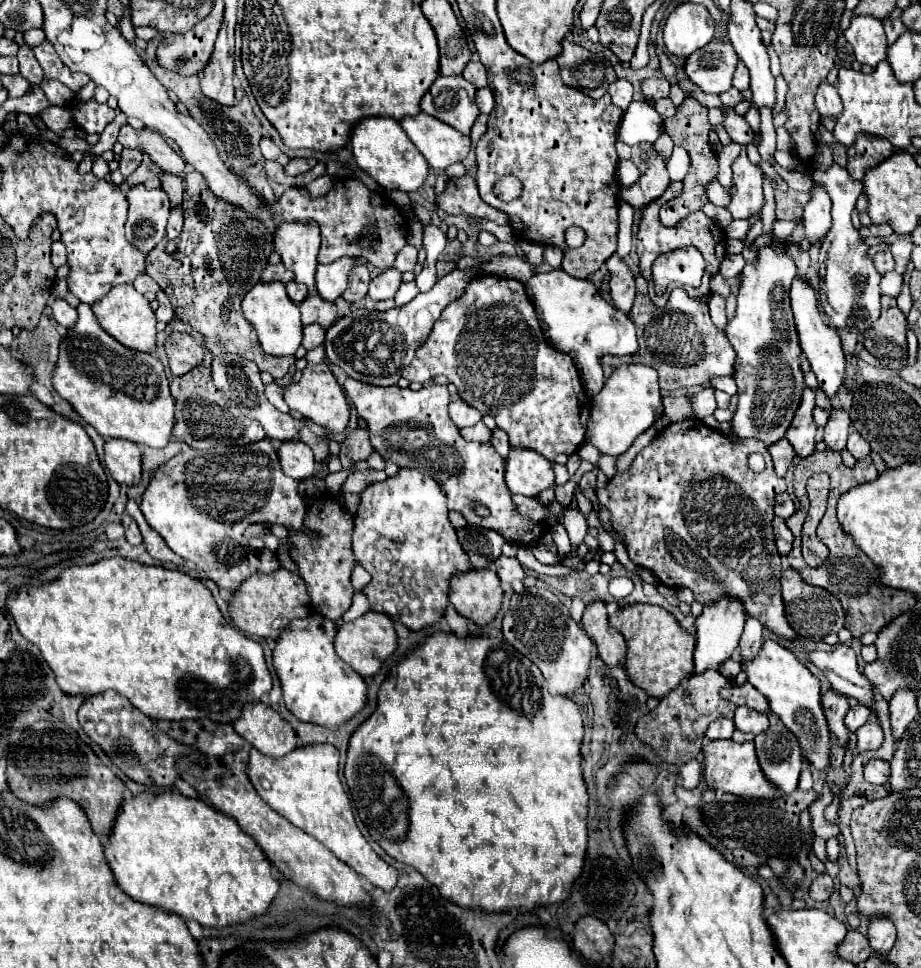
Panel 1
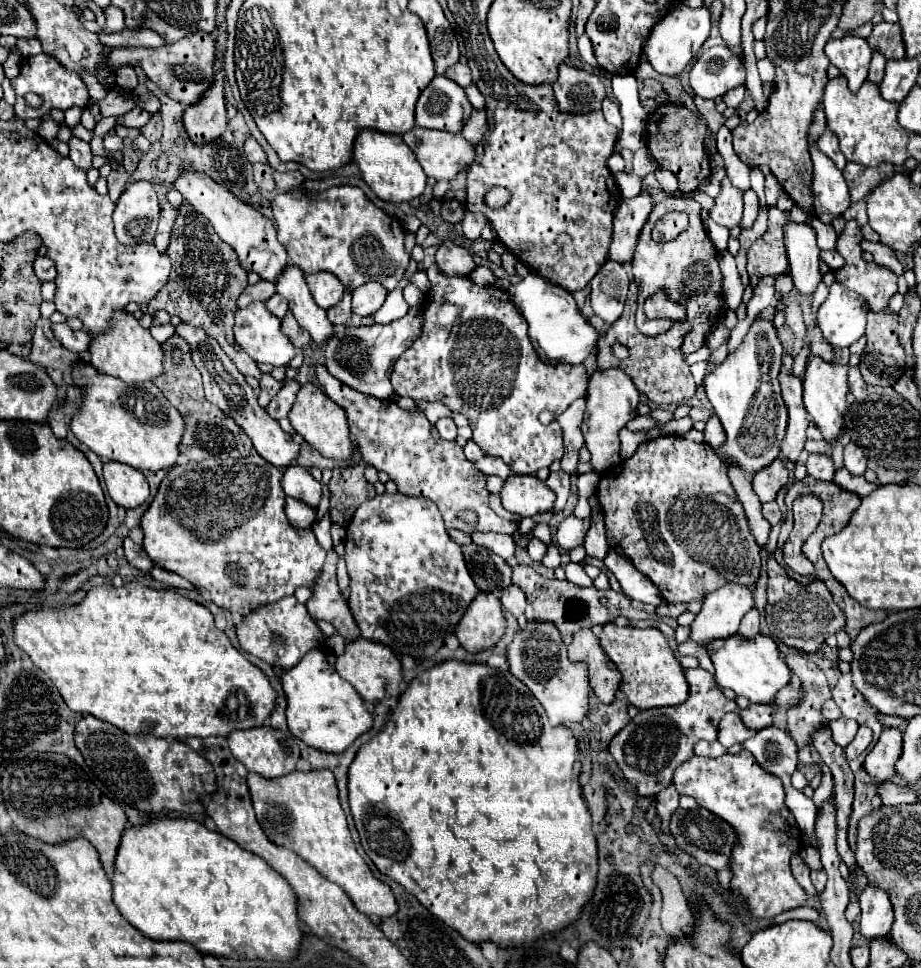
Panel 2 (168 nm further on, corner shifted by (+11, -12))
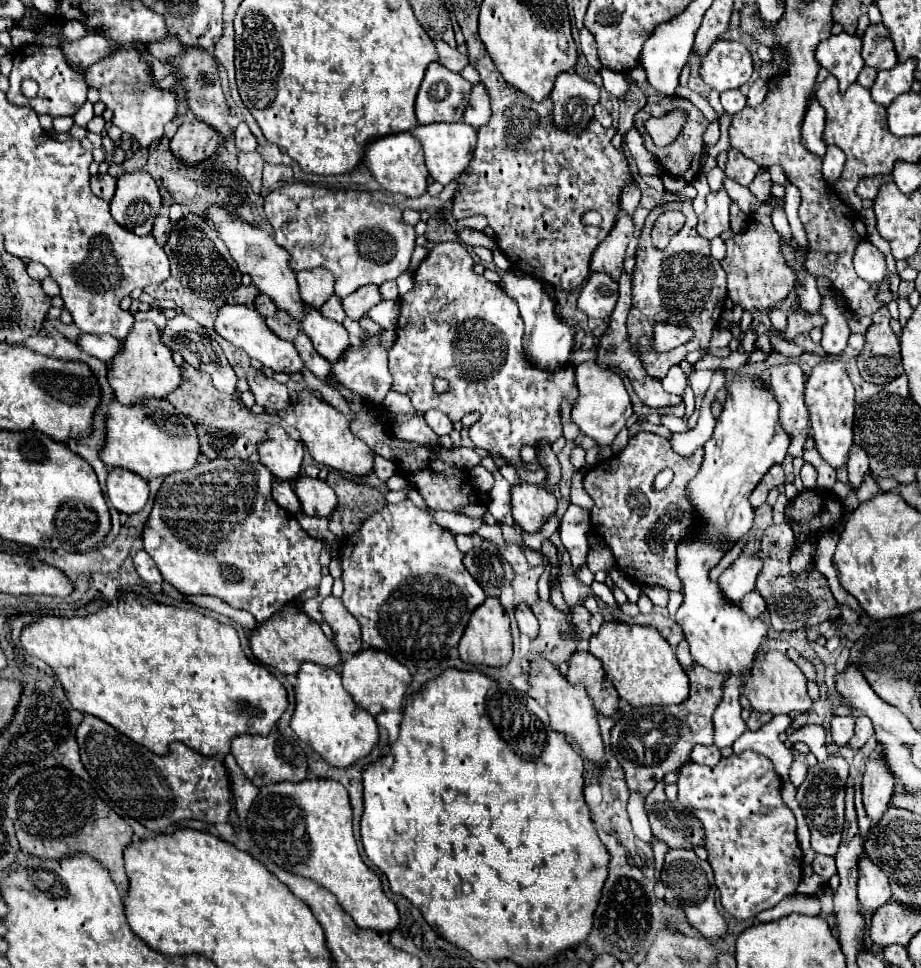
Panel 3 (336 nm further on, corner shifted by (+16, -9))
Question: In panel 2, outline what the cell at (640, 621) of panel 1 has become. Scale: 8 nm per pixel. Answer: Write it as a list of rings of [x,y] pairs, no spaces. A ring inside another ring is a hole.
[[[607,623],[607,625],[603,625],[599,643],[623,675],[619,689],[625,693],[627,701],[631,705],[635,705],[637,709],[679,705],[687,699],[689,687],[685,681],[683,667],[677,661],[677,657],[673,655],[665,635],[659,629],[655,629],[655,627],[649,627],[649,629],[617,627],[615,623]]]

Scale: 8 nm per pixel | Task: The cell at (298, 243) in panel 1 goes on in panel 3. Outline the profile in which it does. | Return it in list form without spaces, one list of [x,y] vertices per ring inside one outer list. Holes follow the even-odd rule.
[[[310,306],[306,310],[302,330],[310,336],[316,352],[322,354],[330,364],[336,364],[342,358],[344,350],[348,350],[348,346],[350,346],[346,328],[338,322],[324,318],[318,310],[314,310]]]

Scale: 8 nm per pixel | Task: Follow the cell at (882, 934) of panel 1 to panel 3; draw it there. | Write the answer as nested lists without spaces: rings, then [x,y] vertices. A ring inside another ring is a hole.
[[[862,852],[858,858],[858,900],[866,910],[876,910],[890,900],[888,876]]]

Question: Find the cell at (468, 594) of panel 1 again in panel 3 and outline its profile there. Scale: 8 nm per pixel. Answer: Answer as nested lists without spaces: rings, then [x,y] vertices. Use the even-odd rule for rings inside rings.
[[[486,598],[482,606],[472,612],[472,618],[466,626],[466,632],[458,644],[460,660],[474,664],[474,666],[506,666],[512,658],[512,634],[510,634],[510,618],[508,612],[502,608],[498,598]]]

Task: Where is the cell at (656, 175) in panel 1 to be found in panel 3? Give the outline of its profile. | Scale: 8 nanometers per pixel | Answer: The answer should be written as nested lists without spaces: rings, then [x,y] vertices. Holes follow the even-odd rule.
[[[620,212],[616,226],[592,254],[590,272],[604,272],[612,280],[618,280],[622,274],[624,254],[626,254],[626,246],[628,246],[630,238],[632,238],[632,232],[634,232],[632,218],[624,212]]]

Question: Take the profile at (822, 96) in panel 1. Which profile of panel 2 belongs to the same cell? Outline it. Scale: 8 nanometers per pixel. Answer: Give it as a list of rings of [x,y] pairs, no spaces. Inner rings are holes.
[[[825,129],[823,131],[823,135],[817,139],[817,147],[829,157],[829,159],[833,159],[833,163],[839,167],[839,169],[843,169],[845,167],[845,157],[843,157],[843,153],[839,151],[839,143],[837,143],[837,137],[835,137],[835,133],[831,131],[831,129]]]

